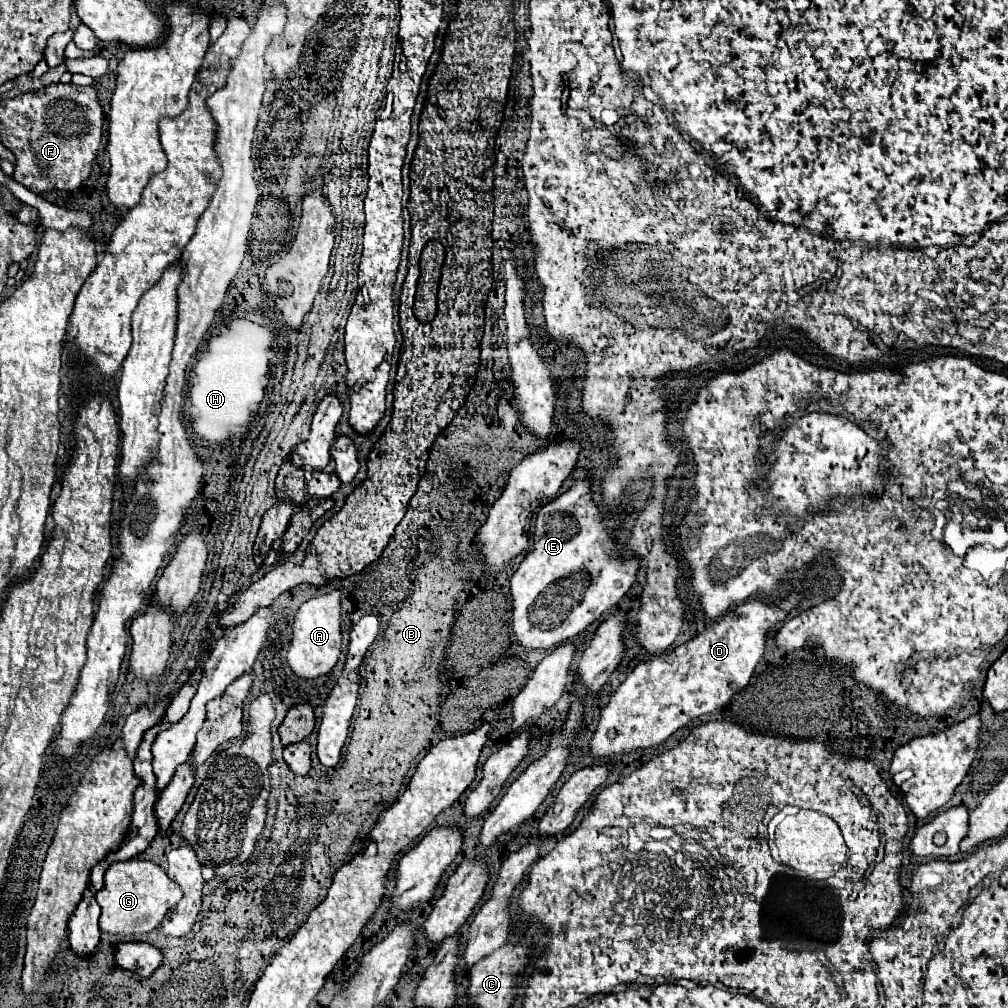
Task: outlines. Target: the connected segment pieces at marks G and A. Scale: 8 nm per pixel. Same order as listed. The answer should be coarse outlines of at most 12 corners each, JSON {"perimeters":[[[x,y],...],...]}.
{"perimeters":[[[151,860],[115,862],[99,928],[145,934],[183,898]],[[341,590],[307,600],[287,652],[301,678],[341,654]]]}

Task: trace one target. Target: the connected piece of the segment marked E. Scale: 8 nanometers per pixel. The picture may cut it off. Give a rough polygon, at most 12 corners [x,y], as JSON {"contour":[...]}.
{"contour":[[589,480],[547,502],[511,578],[513,634],[549,650],[629,592]]}

